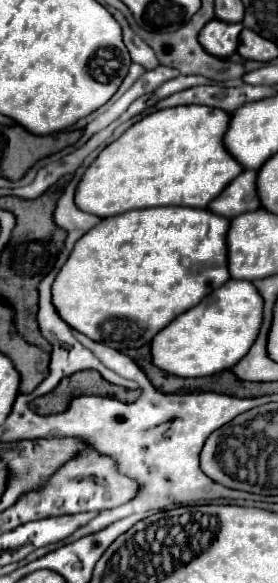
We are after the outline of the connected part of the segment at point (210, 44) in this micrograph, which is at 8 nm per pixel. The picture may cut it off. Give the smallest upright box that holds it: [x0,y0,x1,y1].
[198,19,242,57]

